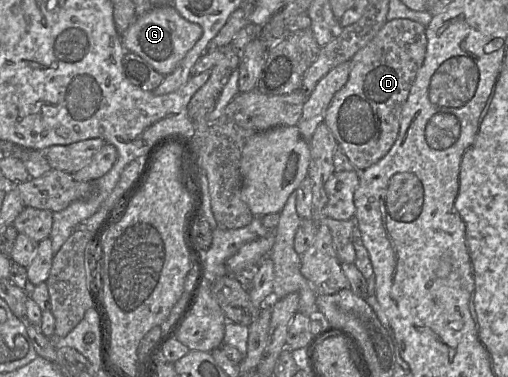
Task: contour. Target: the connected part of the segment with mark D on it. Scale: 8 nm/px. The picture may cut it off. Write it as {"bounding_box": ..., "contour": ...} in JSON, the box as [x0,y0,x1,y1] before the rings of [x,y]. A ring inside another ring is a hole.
{"bounding_box":[323,18,426,171],"contour":[[[397,18],[387,21],[376,36],[350,60],[349,78],[334,95],[323,123],[331,130],[355,170],[363,171],[377,163],[395,143],[400,129],[401,112],[417,72],[423,64],[426,48],[425,26],[410,19]]]}

